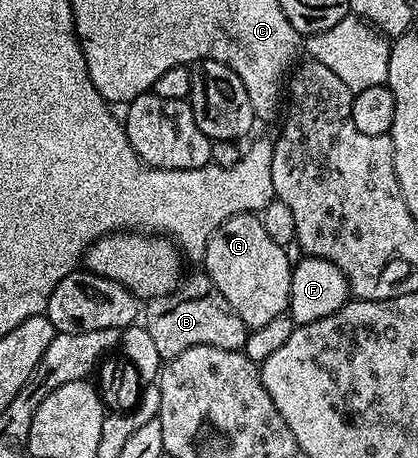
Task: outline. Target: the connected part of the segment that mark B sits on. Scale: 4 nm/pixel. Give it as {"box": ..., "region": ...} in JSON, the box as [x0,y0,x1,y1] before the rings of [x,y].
{"box":[143,271,251,359],"region":[[[197,271],[184,278],[181,284],[168,297],[159,297],[148,302],[143,309],[143,324],[151,335],[156,349],[162,359],[175,355],[183,355],[191,347],[219,347],[220,349],[244,350],[245,340],[251,337],[243,319],[235,315],[235,307],[227,303],[223,295],[211,283],[211,279],[204,272]]]}

